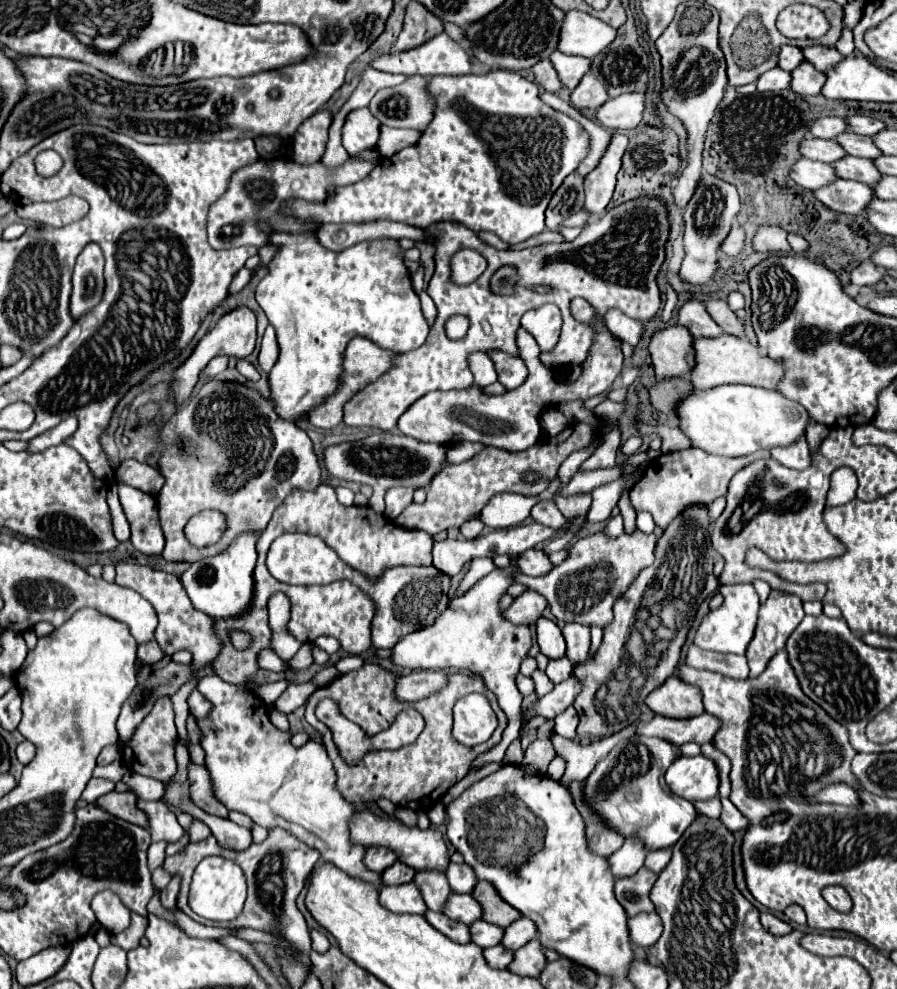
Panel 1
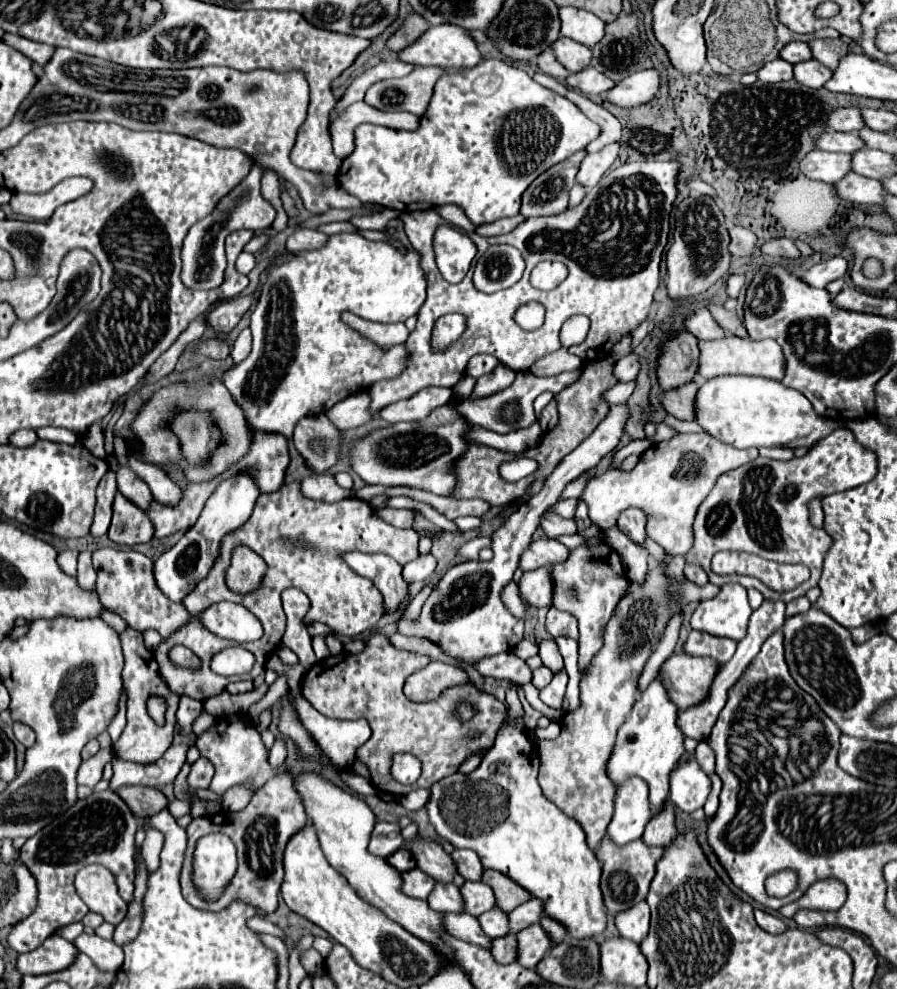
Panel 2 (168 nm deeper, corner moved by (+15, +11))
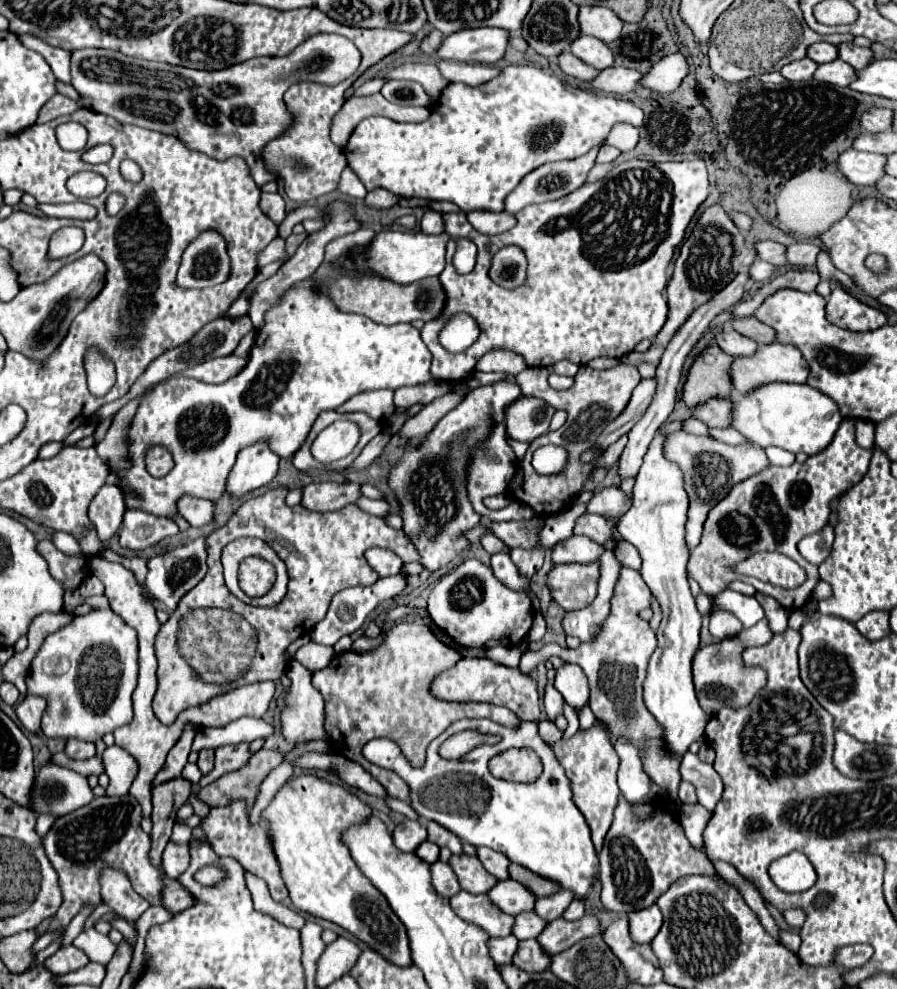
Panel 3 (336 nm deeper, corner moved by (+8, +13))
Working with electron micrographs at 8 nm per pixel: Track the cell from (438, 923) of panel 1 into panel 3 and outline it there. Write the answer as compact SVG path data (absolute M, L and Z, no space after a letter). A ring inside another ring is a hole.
M510 935L508 939L490 939L488 947L496 965L508 965L512 963L512 957L518 949L518 939L514 935Z

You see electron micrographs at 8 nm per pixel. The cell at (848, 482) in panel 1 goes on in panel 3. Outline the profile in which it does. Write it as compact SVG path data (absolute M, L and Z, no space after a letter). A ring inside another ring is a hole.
M826 525L820 533L808 535L808 539L802 539L798 543L798 549L802 557L812 565L822 565L824 559L830 555L834 543L834 529L832 525Z

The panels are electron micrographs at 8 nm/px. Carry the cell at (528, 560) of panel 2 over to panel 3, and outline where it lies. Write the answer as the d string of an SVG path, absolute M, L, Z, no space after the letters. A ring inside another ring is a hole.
M574 535L574 537L554 545L552 561L554 563L582 563L582 565L588 565L592 561L598 561L604 551L606 549L600 543L592 541L590 537Z

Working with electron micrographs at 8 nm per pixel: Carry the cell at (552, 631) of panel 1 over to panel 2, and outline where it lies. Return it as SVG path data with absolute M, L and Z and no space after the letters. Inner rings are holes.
M551 639L539 641L539 657L551 671L563 669L563 659L561 659L561 653L559 653L555 641L551 641Z

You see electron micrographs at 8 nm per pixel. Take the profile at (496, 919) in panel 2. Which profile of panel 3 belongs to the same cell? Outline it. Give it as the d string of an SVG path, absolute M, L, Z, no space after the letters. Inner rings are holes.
M530 911L530 913L524 913L524 915L516 915L516 927L514 927L512 935L518 937L518 941L536 939L542 933L544 927L546 927L546 921Z

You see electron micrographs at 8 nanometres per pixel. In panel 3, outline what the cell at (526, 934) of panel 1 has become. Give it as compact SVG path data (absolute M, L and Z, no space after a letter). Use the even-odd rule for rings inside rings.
M560 889L556 895L550 897L542 897L540 901L536 901L536 913L542 919L554 921L558 917L562 917L562 913L566 911L566 907L572 903L574 893L570 889Z

